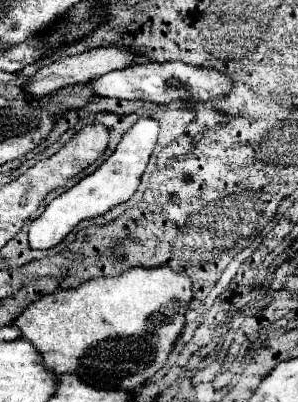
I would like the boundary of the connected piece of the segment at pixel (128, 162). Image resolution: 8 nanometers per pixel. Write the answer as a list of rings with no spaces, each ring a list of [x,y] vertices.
[[[139,117],[137,123],[121,137],[117,149],[105,159],[91,175],[83,177],[79,183],[75,183],[71,189],[55,197],[45,211],[31,221],[29,225],[29,247],[31,249],[51,249],[57,243],[63,241],[63,237],[83,219],[103,215],[111,207],[131,199],[131,195],[137,191],[139,177],[147,167],[147,161],[151,157],[151,151],[157,143],[157,133],[159,133],[159,121],[151,117]]]

